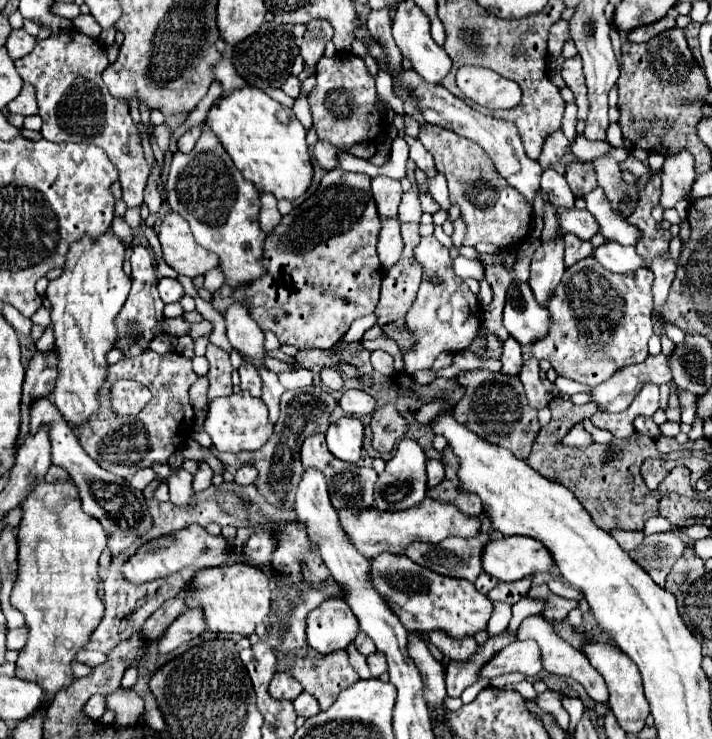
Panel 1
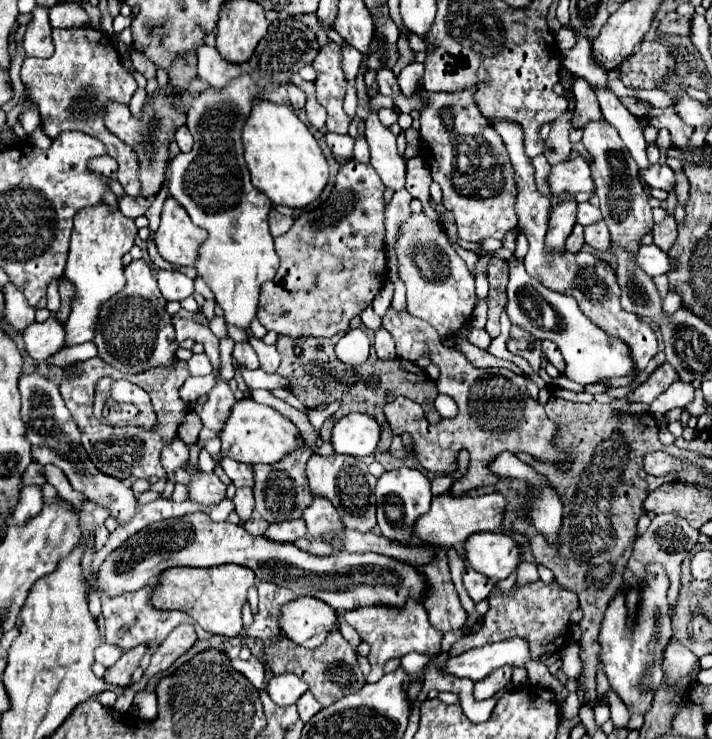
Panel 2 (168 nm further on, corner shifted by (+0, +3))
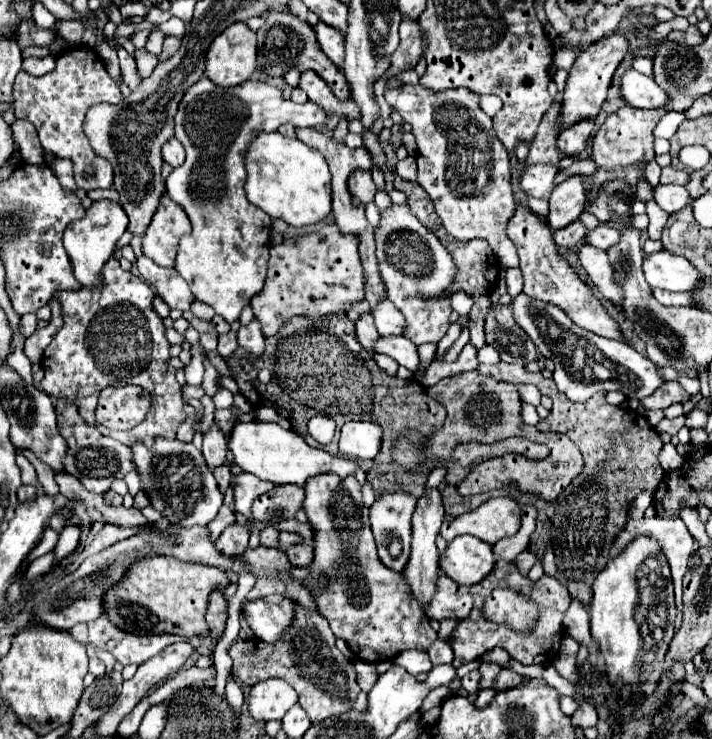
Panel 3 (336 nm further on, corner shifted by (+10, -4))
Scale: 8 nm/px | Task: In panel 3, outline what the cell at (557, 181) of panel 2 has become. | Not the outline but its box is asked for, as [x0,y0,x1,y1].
[520,165,558,199]

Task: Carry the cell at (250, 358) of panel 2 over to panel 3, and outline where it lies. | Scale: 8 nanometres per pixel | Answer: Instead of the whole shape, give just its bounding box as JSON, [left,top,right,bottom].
[218,331,238,357]

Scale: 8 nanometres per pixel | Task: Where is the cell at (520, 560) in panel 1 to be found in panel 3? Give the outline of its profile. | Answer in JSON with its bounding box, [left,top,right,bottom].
[438,535,496,587]

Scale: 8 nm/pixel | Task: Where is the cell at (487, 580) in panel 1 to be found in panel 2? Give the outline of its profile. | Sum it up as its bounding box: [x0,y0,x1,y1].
[464,566,494,602]

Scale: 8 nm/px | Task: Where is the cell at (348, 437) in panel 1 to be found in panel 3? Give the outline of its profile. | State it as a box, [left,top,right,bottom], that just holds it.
[340,421,382,459]

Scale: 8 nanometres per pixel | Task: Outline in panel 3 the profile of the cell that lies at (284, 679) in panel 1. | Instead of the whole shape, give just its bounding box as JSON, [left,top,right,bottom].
[248,679,298,723]

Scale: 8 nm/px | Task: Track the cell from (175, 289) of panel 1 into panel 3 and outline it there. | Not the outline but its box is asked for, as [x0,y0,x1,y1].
[136,255,196,311]

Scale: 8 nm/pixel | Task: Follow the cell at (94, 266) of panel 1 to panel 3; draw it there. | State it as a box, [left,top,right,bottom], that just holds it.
[64,199,128,287]

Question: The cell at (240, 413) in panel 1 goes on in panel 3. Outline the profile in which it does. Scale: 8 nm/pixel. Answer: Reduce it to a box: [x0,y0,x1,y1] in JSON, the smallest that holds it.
[230,421,360,487]

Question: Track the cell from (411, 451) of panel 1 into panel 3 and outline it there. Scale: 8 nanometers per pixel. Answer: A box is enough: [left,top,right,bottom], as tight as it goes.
[370,495,418,573]

